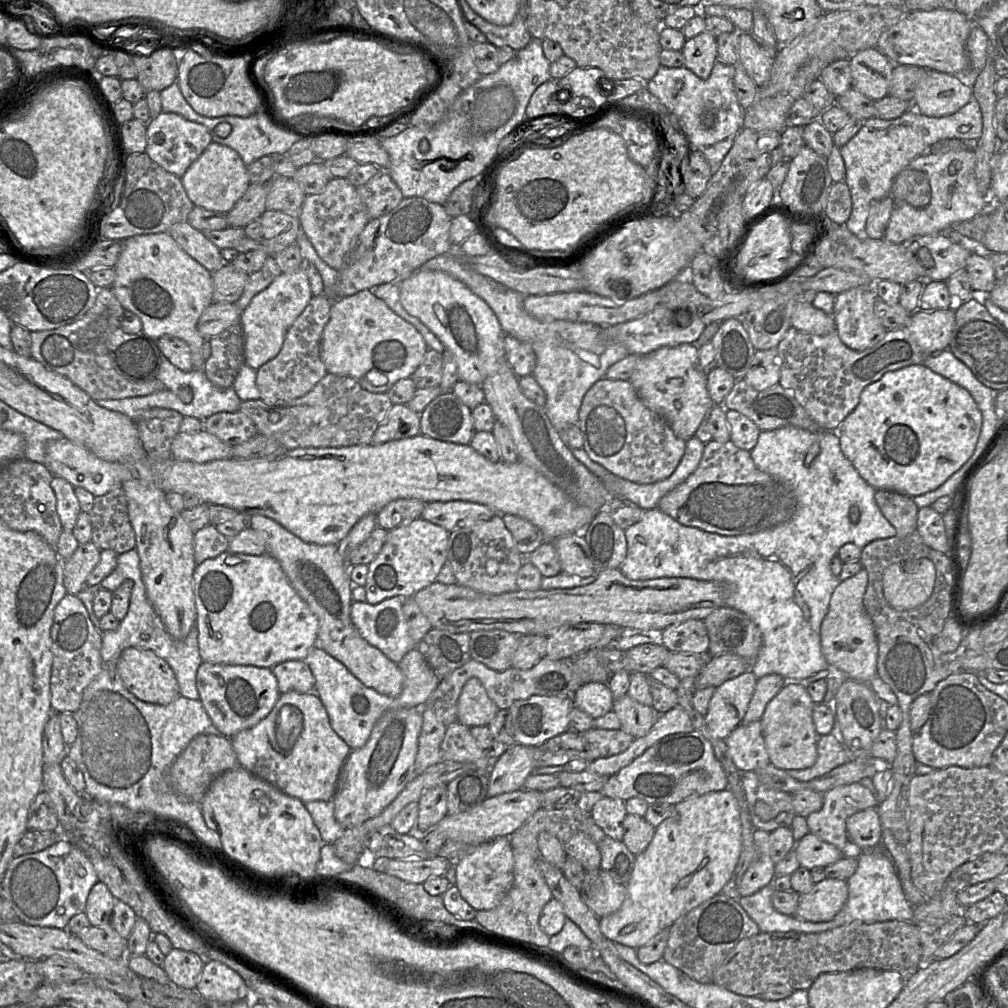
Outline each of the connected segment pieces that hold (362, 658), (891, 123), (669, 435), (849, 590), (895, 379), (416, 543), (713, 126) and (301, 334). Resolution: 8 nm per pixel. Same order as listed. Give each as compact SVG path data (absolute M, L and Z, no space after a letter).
M262 515L251 516L251 528L263 536L266 554L279 562L297 594L316 616L319 647L341 662L366 687L388 697L400 695L404 681L402 671L363 639L351 620L351 578L338 546L304 542L273 519Z
M974 98L954 114L943 117L928 117L911 108L895 119L867 119L858 133L840 147L846 171L845 183L852 199L852 211L845 223L846 228L859 239L868 238L865 227L871 201L891 195L894 178L912 160L940 140L977 141L981 135L982 113Z
M603 377L594 383L583 397L577 425L583 436L582 448L591 460L638 484L668 478L686 448L686 442L673 433L669 424L642 402L629 380Z
M864 568L840 582L821 625L821 649L830 668L844 672L848 678L864 681L870 687L868 682L877 676L878 641L863 604L867 585L868 572Z
M914 364L887 372L865 387L858 405L841 423L838 433L842 452L872 487L915 497L936 490L968 461L982 423L981 410L966 388L924 364Z
M421 517L406 526L389 530L380 553L368 564L364 585L365 601L376 605L393 596L413 597L415 593L437 581L437 575L447 561L449 533Z
M716 61L708 79L703 80L686 67L668 68L661 65L646 88L656 96L676 119L688 140L691 151L701 152L715 174L743 128L744 110L734 90L735 65Z
M326 295L312 296L288 329L279 353L257 370L260 399L268 405L281 405L309 392L328 372L320 357L320 344L330 318L332 300Z

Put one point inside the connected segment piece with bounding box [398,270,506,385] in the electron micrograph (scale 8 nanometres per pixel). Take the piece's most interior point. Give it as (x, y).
(466, 325)

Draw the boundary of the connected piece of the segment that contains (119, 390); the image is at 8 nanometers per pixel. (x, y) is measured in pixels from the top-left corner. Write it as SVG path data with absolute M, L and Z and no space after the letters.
M111 288L99 289L94 305L79 320L56 329L31 332L31 356L71 380L95 401L147 396L161 391L164 384L160 380L132 382L119 374L112 364L106 341L110 333L120 327L123 312Z

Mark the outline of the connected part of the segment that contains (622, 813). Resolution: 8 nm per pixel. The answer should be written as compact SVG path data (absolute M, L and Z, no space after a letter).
M602 797L592 803L590 813L606 835L615 840L623 840L623 822L628 814L624 800L618 797Z

